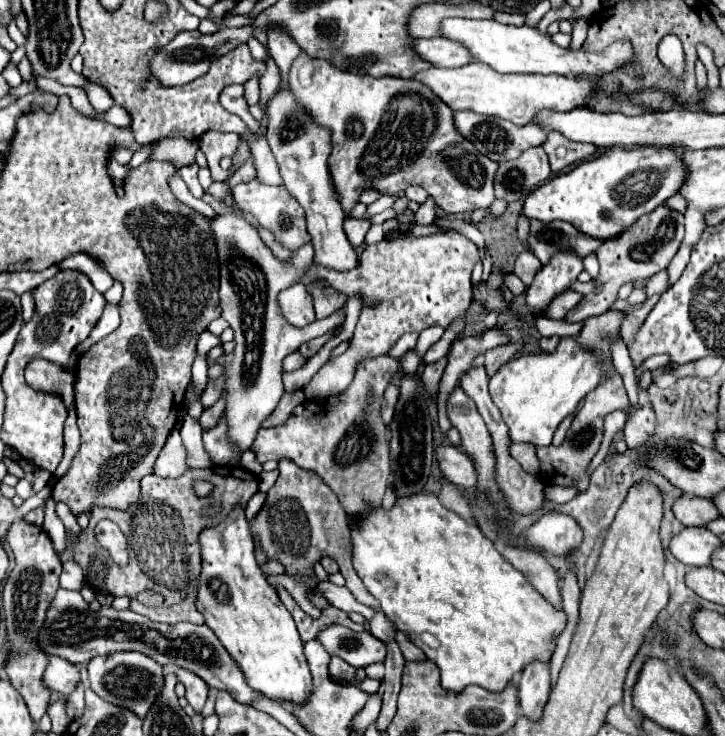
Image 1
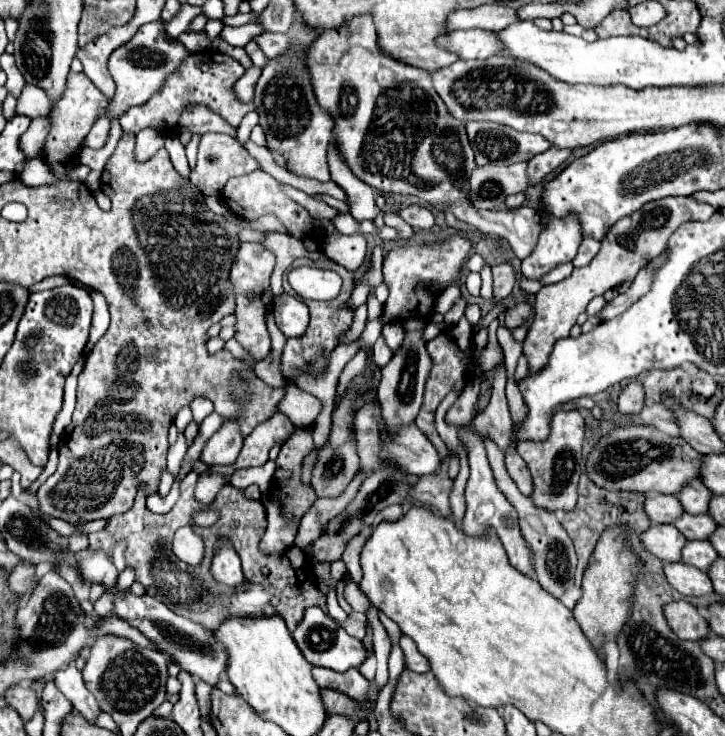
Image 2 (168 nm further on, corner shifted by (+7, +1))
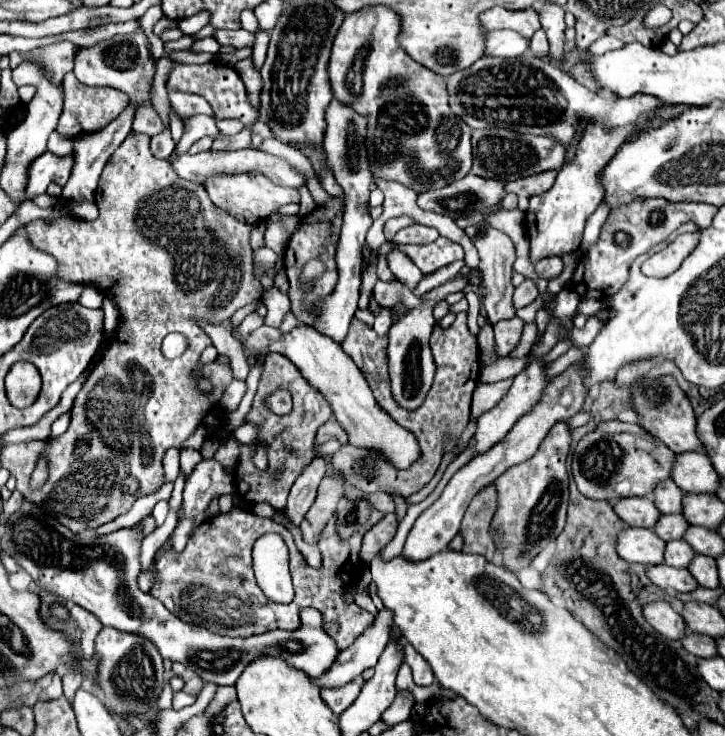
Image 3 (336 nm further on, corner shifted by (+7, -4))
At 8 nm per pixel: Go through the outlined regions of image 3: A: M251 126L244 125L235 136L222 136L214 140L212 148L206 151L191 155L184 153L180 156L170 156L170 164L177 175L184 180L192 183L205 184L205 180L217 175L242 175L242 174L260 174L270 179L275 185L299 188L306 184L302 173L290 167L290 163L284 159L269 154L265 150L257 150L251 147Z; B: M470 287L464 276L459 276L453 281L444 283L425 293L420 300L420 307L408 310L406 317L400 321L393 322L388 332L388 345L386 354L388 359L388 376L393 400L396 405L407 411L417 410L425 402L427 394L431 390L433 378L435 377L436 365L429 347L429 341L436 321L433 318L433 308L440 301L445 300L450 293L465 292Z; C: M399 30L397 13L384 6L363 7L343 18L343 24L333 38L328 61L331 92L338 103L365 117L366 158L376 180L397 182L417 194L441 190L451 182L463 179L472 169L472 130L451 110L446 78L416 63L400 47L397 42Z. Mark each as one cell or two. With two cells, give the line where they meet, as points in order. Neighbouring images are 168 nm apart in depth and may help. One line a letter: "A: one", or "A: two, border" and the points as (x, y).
A: two, border (250, 146), (235, 149), (212, 148)
B: one
C: one

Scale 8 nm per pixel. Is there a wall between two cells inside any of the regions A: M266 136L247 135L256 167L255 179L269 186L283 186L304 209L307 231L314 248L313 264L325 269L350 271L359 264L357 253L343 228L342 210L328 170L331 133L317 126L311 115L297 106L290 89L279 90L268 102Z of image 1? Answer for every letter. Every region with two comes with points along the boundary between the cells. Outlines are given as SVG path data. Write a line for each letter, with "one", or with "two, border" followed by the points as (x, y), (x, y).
A: two, border (265, 136), (278, 167), (281, 185)

